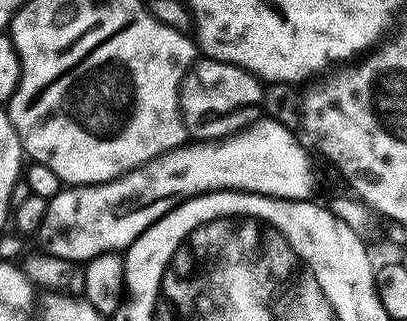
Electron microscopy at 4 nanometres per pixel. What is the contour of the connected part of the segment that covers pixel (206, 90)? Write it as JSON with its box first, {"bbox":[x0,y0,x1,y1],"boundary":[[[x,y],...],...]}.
{"bbox":[179,59,264,142],"boundary":[[[200,59],[188,68],[179,91],[179,106],[186,131],[199,142],[218,141],[224,135],[223,128],[231,124],[227,116],[242,108],[258,109],[262,105],[264,91],[259,77],[252,72],[220,60]]]}

